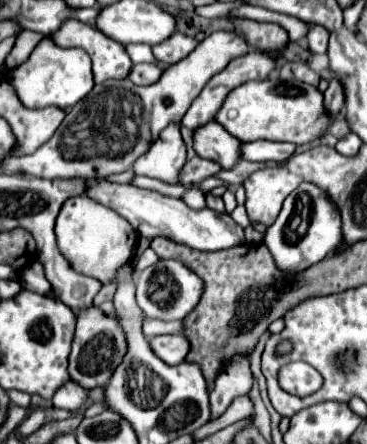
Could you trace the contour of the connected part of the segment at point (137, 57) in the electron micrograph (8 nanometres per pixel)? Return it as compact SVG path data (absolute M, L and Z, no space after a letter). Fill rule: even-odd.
M125 45L125 51L127 51L127 55L131 57L133 64L154 63L162 70L165 70L170 66L166 63L155 61L155 57L153 57L153 53L151 53L151 47L149 47L149 45Z

